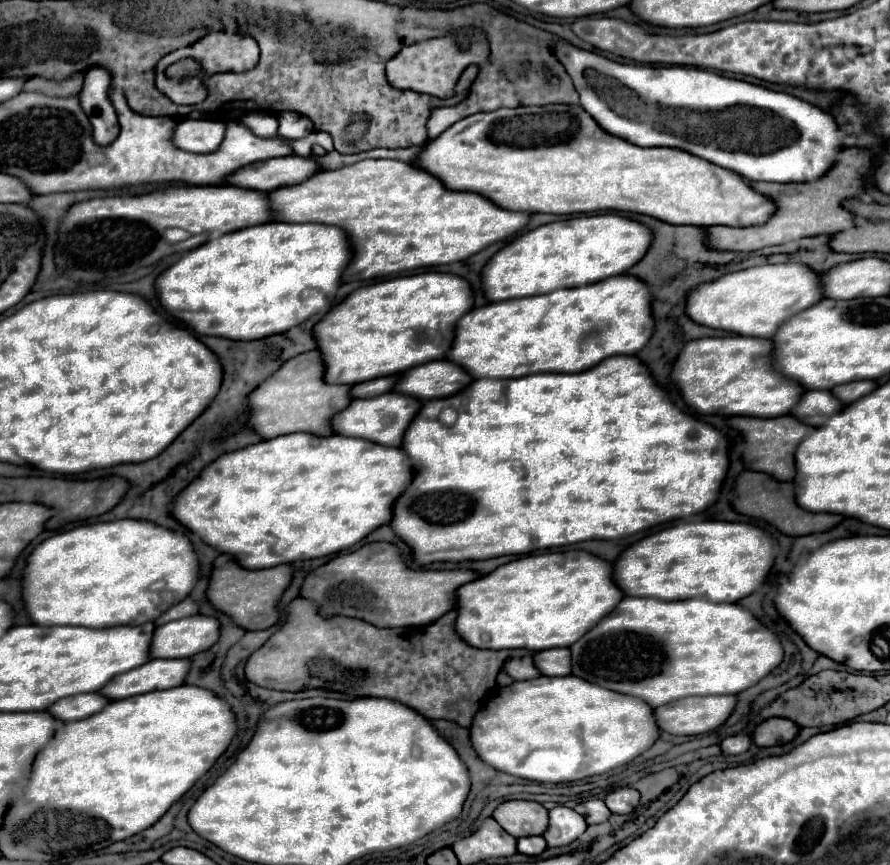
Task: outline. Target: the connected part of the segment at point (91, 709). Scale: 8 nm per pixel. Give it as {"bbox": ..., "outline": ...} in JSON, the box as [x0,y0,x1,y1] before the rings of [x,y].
{"bbox":[48,692,112,722],"outline":[[[88,692],[88,694],[78,694],[78,696],[68,696],[58,700],[48,708],[54,718],[60,718],[62,722],[66,720],[82,720],[86,716],[92,716],[94,712],[100,712],[106,704],[112,700],[98,694],[98,692]]]}

